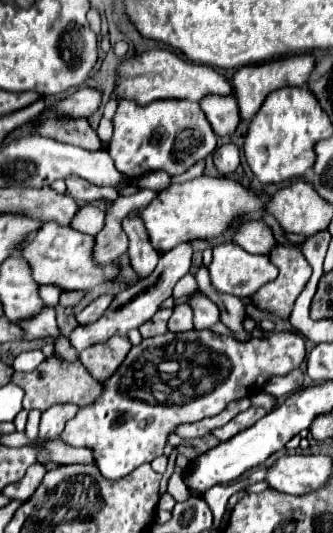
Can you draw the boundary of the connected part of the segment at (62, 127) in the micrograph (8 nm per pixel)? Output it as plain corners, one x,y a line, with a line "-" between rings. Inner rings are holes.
51,118
51,122
47,120
47,124
41,124
43,128
39,128
41,136
49,136
55,138
59,142
65,144
75,144
75,146
83,146
87,150
103,150
103,142
99,140
97,132
89,126
87,120
71,120
71,124
67,122
57,122

